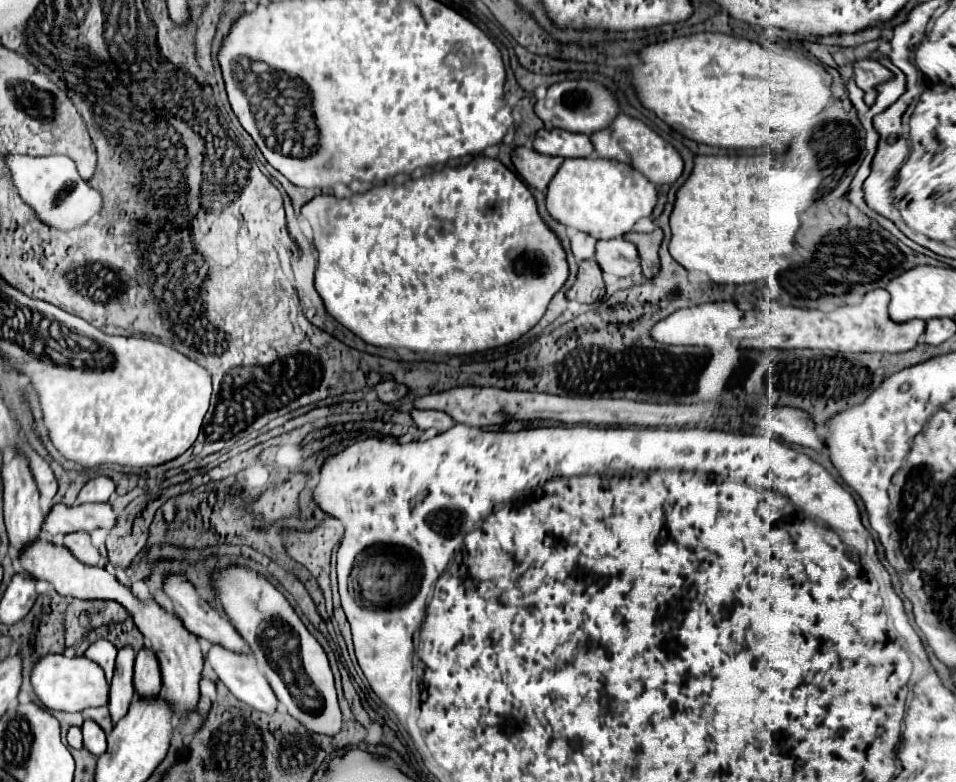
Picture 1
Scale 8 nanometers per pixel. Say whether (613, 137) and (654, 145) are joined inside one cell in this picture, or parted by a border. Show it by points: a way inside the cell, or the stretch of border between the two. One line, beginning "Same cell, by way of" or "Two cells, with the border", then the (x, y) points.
Same cell, by way of (645, 130)

